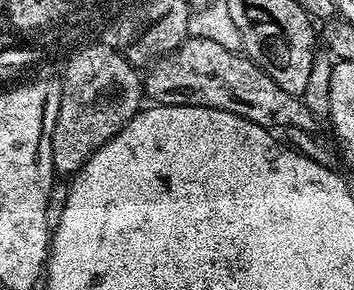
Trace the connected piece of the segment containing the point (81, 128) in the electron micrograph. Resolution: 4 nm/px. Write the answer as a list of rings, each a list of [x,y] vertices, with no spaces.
[[[90,45],[90,49],[72,59],[71,70],[68,73],[67,86],[60,88],[60,108],[52,134],[52,165],[57,172],[67,177],[75,176],[88,158],[106,141],[110,141],[128,122],[141,110],[142,75],[132,66],[118,50]]]

